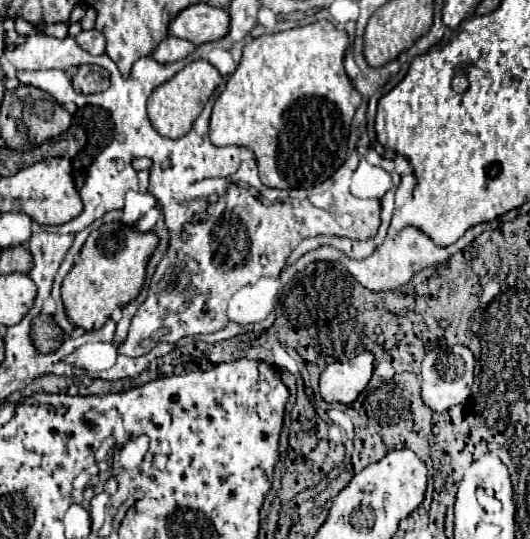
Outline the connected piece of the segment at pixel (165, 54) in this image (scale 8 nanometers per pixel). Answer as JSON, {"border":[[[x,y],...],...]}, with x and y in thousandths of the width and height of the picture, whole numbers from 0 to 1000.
{"border":[[[313,69],[298,91],[287,98],[287,106],[302,117],[325,117],[325,113],[336,113],[336,109],[347,109],[351,102],[366,98],[370,83],[358,80],[358,76],[347,76],[347,72],[336,72],[336,69]]]}

